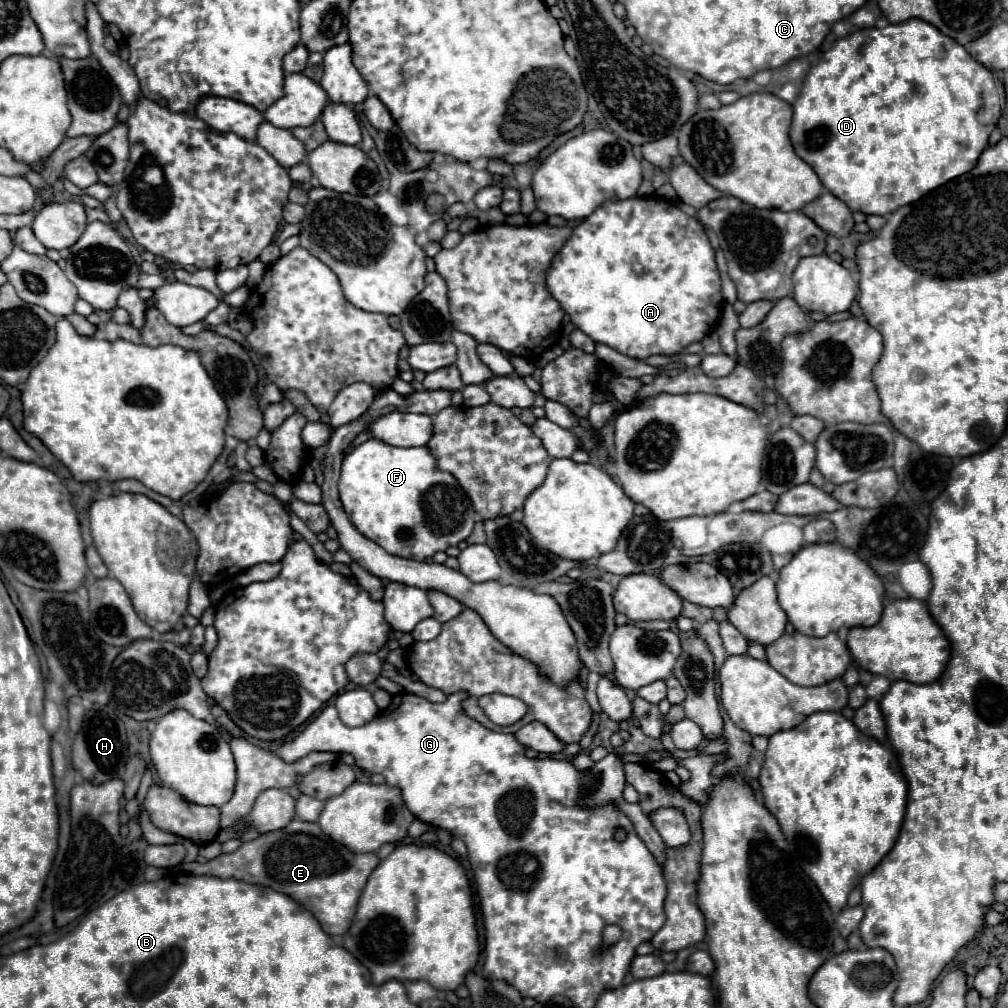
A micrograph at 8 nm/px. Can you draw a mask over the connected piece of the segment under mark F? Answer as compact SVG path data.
M370 438L346 454L338 490L356 530L392 556L426 560L466 540L474 526L468 494L450 472L436 466L428 446L398 448Z

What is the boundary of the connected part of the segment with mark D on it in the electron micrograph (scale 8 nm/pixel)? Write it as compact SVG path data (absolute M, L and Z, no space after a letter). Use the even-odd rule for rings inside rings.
M918 18L900 22L900 24L888 24L886 28L862 28L862 30L856 30L856 32L840 38L822 56L822 60L806 74L802 92L800 92L798 100L792 104L792 108L794 108L794 116L792 116L790 140L794 144L796 154L814 168L814 172L818 174L822 184L832 194L836 194L836 198L846 202L852 212L858 210L864 214L878 214L878 216L890 214L890 212L898 210L900 206L912 204L916 200L920 200L924 194L928 194L930 190L936 190L938 186L942 186L944 182L972 170L972 166L976 166L978 156L988 146L988 136L1000 118L1000 102L998 102L998 94L996 94L994 72L988 70L986 66L982 66L980 62L976 62L966 52L966 48L960 46L954 38L940 34L940 30L936 30L932 24Z

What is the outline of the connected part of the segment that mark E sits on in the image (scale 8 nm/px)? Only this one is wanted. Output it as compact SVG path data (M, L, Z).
M294 818L286 828L266 832L252 842L244 842L232 854L220 854L218 858L208 860L204 864L190 862L182 868L188 874L236 878L248 884L262 884L276 892L288 894L306 910L312 910L320 926L324 926L324 932L334 936L344 934L350 928L352 918L356 914L358 898L378 862L380 860L374 852L352 852L346 846L334 842L330 836L326 836L316 822L304 822Z

